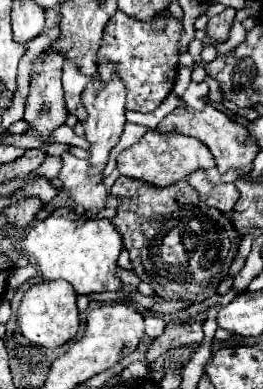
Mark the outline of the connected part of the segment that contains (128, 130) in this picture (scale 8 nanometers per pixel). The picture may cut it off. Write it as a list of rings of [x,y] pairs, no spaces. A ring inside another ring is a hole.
[[[125,124],[123,133],[119,143],[111,150],[108,158],[107,165],[102,174],[104,177],[110,175],[117,166],[117,157],[121,151],[127,149],[131,145],[137,143],[139,139],[148,131],[149,127],[143,127],[142,125]]]

